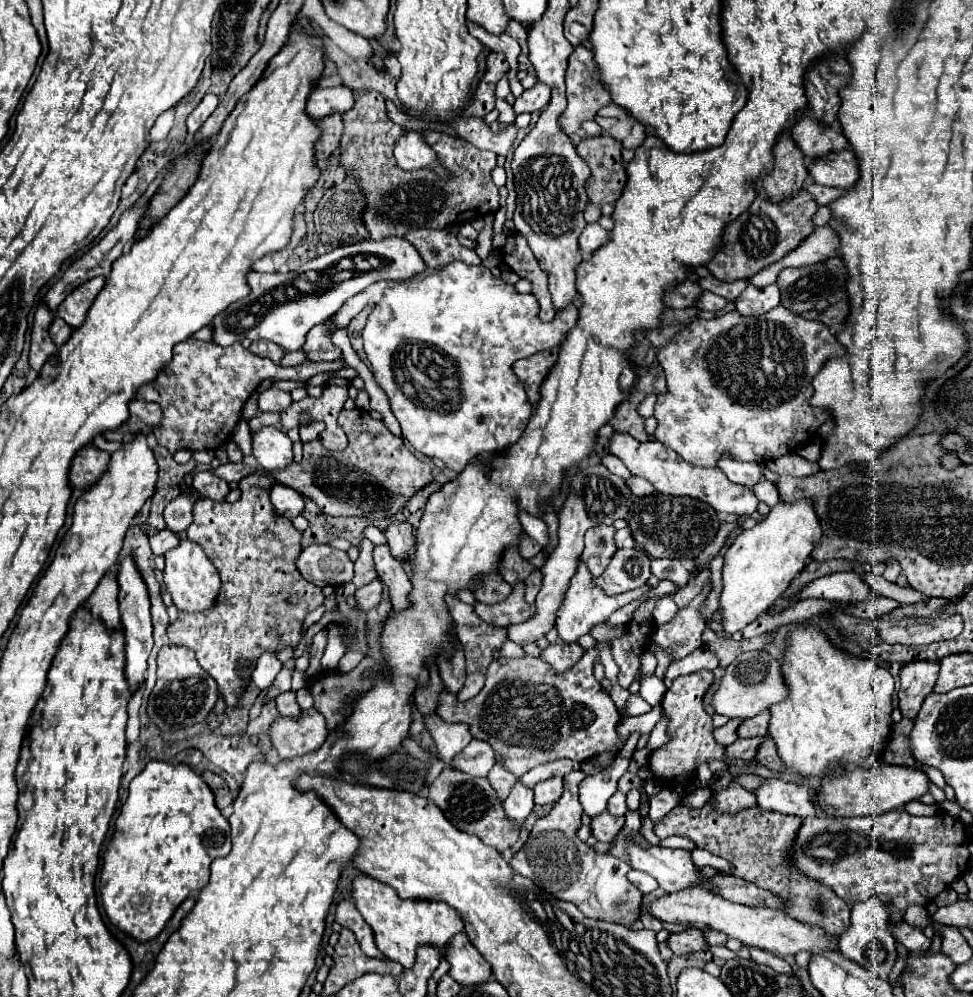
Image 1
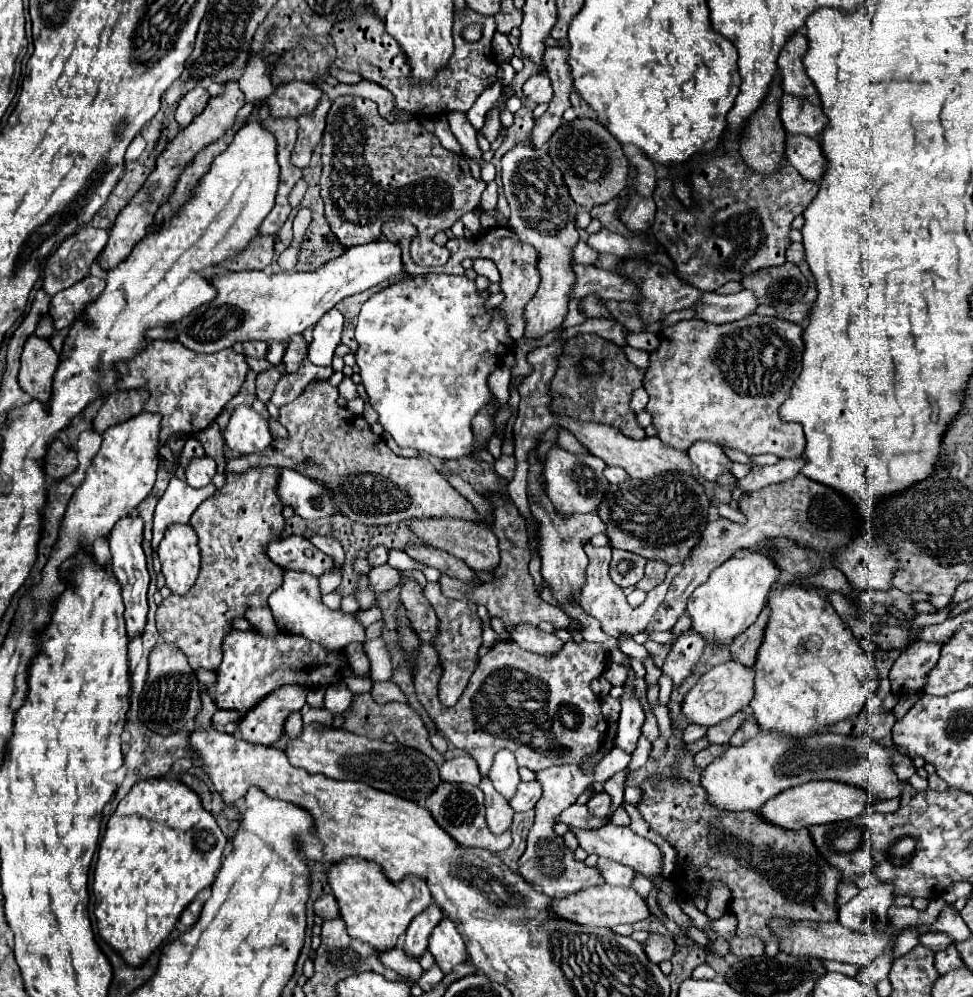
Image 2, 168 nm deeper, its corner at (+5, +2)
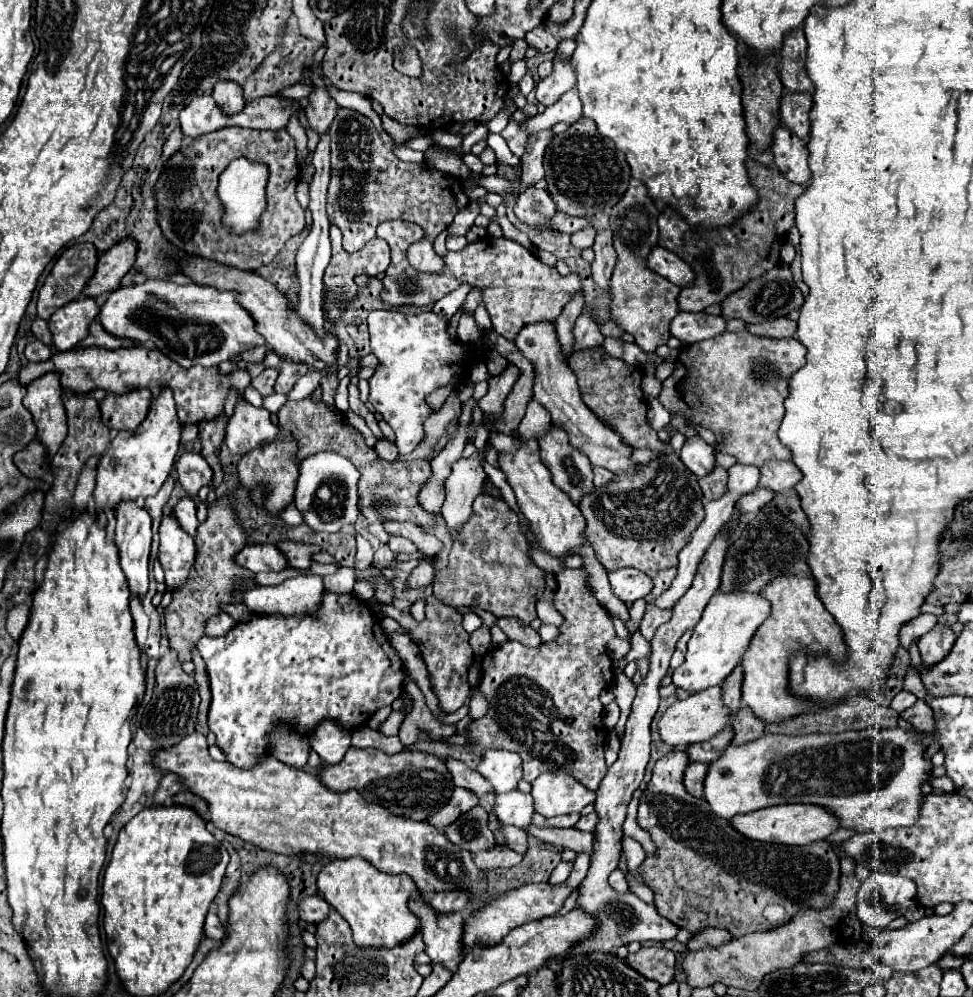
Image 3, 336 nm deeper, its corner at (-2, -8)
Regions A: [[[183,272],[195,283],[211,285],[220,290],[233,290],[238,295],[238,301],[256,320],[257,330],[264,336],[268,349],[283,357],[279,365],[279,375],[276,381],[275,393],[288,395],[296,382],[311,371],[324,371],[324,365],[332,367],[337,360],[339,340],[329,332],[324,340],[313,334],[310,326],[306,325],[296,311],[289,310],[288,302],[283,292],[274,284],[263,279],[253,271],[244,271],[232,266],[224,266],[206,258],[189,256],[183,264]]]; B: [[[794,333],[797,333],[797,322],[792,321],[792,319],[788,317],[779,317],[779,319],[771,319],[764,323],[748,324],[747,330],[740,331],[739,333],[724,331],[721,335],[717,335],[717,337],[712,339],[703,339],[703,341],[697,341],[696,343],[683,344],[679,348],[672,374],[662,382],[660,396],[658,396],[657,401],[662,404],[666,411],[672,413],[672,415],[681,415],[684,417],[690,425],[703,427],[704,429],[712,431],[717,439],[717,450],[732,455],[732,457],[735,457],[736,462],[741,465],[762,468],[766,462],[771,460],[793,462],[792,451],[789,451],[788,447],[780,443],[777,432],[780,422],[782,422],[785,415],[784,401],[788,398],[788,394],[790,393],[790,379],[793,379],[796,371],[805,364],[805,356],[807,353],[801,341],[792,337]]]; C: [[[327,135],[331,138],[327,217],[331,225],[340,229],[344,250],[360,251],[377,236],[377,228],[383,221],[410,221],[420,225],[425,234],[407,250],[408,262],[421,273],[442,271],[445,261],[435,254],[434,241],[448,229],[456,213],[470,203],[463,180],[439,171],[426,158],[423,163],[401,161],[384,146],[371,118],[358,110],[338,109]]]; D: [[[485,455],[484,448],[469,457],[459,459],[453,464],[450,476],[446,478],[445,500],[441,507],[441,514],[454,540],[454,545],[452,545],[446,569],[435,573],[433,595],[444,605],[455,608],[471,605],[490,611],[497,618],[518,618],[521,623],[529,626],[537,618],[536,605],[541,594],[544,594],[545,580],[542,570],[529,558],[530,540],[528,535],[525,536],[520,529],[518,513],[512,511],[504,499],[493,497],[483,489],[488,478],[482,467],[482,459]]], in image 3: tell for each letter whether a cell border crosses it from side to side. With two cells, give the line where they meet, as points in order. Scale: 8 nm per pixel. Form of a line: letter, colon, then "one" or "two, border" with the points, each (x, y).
A: two, border (283, 359), (292, 358), (301, 361), (310, 371)
B: two, border (746, 330), (759, 336), (771, 338), (791, 337)
C: one
D: two, border (484, 491), (473, 501), (471, 512), (466, 520), (457, 531), (451, 534)

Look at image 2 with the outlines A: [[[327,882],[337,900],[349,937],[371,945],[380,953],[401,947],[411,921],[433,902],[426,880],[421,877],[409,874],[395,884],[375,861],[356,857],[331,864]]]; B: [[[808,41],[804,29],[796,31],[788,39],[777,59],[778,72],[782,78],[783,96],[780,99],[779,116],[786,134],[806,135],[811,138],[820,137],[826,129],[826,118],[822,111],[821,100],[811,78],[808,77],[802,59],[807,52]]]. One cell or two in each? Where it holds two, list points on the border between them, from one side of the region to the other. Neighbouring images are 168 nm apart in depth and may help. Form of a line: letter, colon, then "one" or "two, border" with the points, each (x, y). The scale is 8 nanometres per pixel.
A: one
B: two, border (784, 92), (789, 92), (798, 97), (802, 96), (820, 106)

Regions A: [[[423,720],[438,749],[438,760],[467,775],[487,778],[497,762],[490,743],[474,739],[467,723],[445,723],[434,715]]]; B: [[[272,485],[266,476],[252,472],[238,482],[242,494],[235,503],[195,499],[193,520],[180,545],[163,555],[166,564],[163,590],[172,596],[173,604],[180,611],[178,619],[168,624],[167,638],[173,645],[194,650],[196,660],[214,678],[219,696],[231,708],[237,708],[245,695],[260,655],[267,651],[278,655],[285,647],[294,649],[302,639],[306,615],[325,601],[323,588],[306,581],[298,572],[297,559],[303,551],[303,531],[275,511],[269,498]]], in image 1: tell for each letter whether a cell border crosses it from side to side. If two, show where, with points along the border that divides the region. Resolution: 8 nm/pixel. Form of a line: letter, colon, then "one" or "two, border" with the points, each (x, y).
A: two, border (473, 739), (453, 758), (450, 763), (451, 766)
B: two, border (184, 538), (202, 549), (217, 571), (221, 586), (216, 602), (209, 610), (180, 612)

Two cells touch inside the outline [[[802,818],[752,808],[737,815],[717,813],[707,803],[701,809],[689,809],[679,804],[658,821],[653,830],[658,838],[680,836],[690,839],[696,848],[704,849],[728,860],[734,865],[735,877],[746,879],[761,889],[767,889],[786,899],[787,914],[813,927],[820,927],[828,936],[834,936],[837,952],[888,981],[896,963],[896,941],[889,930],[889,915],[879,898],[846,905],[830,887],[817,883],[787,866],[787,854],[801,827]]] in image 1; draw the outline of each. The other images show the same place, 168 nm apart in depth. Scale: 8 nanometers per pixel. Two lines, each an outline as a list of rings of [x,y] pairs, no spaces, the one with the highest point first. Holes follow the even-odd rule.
[[[707,803],[701,809],[689,809],[679,804],[658,821],[653,830],[658,838],[680,836],[690,839],[696,848],[704,849],[728,860],[734,865],[735,877],[746,879],[761,889],[767,889],[786,899],[787,914],[813,927],[820,927],[828,936],[839,937],[850,928],[851,906],[838,899],[830,887],[817,883],[787,866],[787,854],[801,827],[802,818],[782,813],[752,808],[737,815],[717,813]]]
[[[874,896],[867,901],[851,905],[850,928],[836,941],[837,952],[857,963],[864,969],[871,971],[883,981],[888,981],[892,967],[896,963],[896,941],[889,930],[889,915],[879,898]]]

